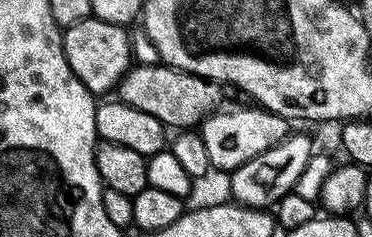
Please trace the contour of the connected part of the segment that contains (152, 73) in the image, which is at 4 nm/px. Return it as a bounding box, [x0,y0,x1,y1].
[117,63,210,130]

